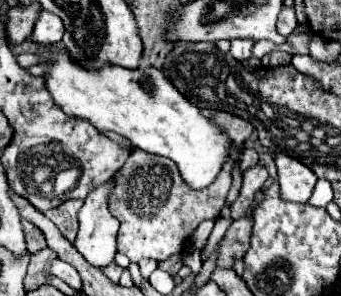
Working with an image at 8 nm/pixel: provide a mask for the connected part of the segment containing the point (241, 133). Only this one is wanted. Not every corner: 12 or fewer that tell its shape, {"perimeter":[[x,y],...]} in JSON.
{"perimeter":[[201,111],[213,119],[233,141],[245,143],[253,125],[225,111]]}

